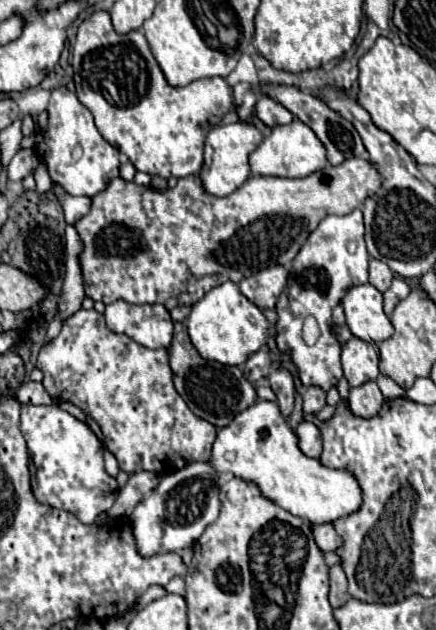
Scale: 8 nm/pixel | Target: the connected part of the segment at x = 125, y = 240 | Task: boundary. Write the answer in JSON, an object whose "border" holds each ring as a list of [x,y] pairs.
{"border":[[[360,158],[344,160],[338,166],[328,164],[306,178],[250,176],[238,190],[224,198],[212,198],[210,194],[204,194],[204,190],[200,190],[200,182],[196,182],[196,176],[180,178],[174,188],[164,192],[114,178],[108,190],[92,198],[90,212],[74,224],[84,246],[80,252],[80,268],[86,296],[104,304],[112,304],[122,298],[130,304],[162,304],[168,310],[176,306],[190,306],[194,304],[190,286],[198,278],[224,274],[226,280],[238,284],[240,280],[268,266],[286,266],[294,260],[300,246],[322,218],[328,214],[342,216],[352,212],[364,202],[368,194],[374,194],[378,188],[380,174],[372,170],[368,160]]]}

